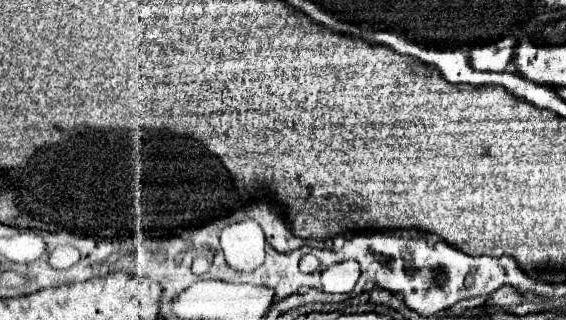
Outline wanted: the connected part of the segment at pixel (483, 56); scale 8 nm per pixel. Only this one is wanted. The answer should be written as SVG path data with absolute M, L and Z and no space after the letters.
M505 36L485 46L475 46L469 52L469 64L481 72L503 72L507 70L511 52L513 52L513 38Z

